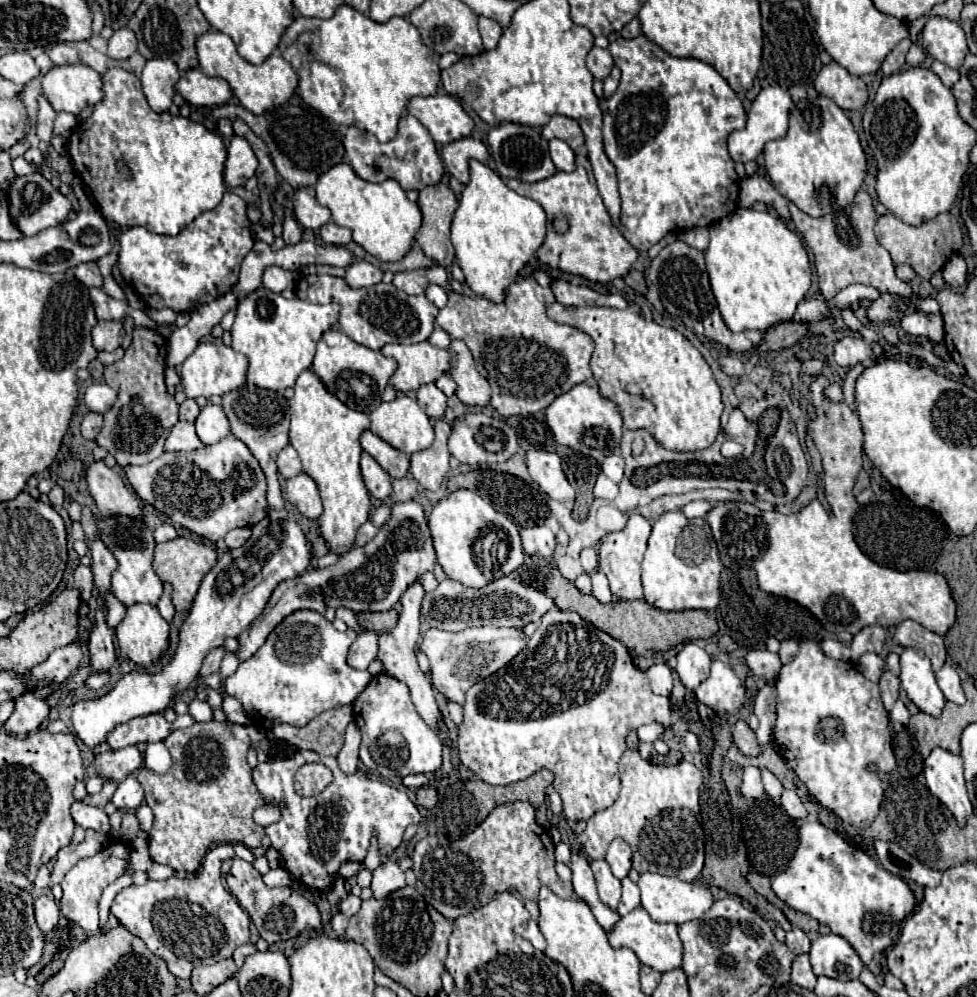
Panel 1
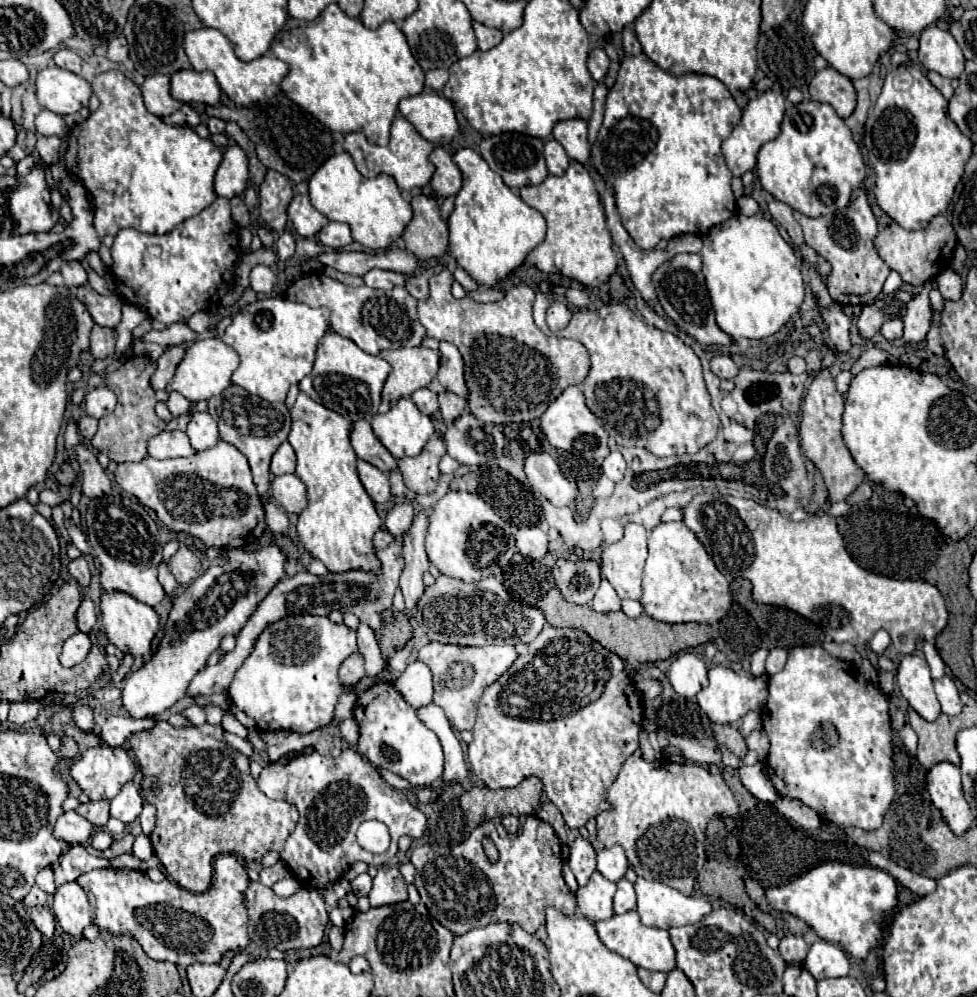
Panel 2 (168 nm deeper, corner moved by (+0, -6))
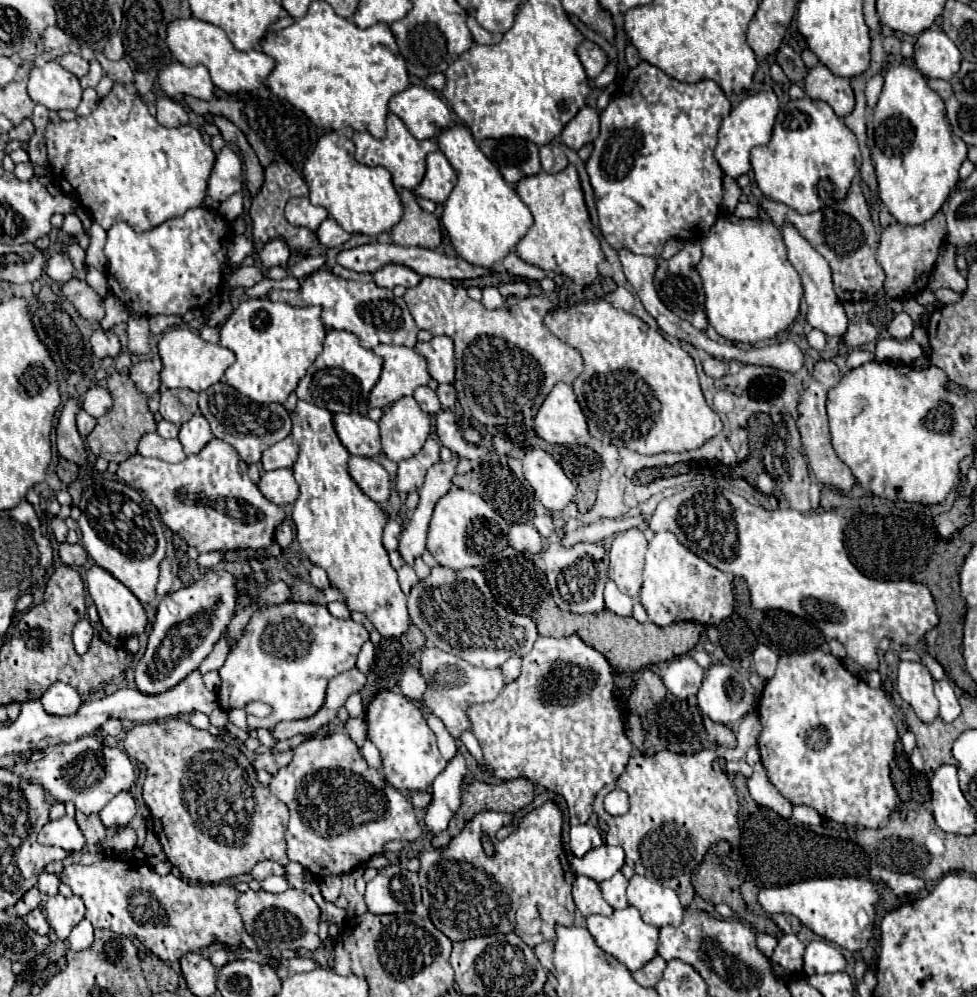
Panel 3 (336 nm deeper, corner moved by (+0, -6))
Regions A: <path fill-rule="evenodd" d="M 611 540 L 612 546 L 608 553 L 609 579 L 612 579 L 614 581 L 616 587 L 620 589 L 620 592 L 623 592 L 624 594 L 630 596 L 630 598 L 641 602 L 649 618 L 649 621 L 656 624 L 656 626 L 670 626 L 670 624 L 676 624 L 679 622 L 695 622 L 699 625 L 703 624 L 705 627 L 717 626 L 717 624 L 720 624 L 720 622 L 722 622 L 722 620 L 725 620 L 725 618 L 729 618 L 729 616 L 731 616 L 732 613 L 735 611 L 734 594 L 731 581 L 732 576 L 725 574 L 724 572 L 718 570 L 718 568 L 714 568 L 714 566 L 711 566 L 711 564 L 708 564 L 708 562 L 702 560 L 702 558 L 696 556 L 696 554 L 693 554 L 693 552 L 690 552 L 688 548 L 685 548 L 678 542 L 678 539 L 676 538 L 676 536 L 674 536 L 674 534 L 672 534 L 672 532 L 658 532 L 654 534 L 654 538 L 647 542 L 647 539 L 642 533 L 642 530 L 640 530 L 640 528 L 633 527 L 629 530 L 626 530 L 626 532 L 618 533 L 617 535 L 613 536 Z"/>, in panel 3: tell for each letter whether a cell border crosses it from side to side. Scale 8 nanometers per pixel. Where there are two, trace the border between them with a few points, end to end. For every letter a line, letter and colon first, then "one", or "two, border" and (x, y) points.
A: two, border (648, 542), (644, 555), (642, 582), (638, 599)

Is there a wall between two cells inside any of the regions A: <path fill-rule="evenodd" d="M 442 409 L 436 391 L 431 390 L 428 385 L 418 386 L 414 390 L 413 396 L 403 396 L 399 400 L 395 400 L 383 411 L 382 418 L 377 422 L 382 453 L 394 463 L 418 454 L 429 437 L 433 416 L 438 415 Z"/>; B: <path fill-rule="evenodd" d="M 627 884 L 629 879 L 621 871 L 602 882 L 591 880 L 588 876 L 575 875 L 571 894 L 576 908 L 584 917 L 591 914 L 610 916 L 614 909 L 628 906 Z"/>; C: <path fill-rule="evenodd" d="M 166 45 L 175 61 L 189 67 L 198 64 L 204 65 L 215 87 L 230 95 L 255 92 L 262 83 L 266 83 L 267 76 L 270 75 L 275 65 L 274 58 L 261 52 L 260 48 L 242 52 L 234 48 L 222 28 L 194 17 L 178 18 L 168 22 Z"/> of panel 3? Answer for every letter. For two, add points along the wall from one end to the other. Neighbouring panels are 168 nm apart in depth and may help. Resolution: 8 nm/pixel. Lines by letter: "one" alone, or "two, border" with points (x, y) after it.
A: two, border (413, 396), (419, 406), (432, 417)
B: two, border (598, 882), (598, 891), (613, 909)
C: one

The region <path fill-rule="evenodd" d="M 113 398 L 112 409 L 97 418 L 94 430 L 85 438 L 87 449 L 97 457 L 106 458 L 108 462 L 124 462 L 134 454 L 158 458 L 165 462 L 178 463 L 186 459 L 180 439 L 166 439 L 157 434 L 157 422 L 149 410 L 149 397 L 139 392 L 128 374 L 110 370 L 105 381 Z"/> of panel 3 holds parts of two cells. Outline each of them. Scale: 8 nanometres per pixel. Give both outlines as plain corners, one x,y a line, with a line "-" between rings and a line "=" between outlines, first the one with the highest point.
112,369
105,384
113,398
112,409
97,418
94,430
85,438
85,445
92,454
106,458
108,462
124,462
137,454
138,442
144,434
157,431
157,422
153,412
149,410
149,397
137,390
128,374
118,373
=
147,432
138,442
137,453
140,456
158,458
165,462
178,463
186,459
180,439
162,438
155,432

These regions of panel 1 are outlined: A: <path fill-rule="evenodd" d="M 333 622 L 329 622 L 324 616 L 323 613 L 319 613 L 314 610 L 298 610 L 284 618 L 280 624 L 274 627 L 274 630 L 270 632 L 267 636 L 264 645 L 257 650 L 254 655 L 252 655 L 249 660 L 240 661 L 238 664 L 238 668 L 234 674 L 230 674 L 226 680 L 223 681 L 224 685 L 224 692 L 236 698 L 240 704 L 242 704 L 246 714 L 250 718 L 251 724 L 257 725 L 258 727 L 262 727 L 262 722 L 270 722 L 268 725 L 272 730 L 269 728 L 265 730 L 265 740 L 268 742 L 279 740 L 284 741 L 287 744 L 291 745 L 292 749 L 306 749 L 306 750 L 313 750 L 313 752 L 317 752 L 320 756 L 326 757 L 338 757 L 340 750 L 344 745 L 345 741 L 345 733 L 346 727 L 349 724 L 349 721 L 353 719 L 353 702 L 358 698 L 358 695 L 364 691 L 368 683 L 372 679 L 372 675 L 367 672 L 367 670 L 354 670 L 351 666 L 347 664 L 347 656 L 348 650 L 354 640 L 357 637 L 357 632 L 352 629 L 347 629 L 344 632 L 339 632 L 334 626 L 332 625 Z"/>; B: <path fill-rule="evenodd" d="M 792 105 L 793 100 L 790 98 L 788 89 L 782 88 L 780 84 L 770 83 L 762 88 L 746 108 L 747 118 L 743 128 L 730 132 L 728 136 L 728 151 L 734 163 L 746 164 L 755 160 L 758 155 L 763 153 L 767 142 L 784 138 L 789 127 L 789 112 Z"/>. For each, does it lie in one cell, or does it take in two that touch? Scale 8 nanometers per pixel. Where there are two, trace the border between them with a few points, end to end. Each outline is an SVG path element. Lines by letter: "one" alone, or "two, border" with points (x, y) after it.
A: two, border (351, 705), (339, 705), (327, 709), (301, 726), (289, 725), (278, 721), (271, 724)
B: one

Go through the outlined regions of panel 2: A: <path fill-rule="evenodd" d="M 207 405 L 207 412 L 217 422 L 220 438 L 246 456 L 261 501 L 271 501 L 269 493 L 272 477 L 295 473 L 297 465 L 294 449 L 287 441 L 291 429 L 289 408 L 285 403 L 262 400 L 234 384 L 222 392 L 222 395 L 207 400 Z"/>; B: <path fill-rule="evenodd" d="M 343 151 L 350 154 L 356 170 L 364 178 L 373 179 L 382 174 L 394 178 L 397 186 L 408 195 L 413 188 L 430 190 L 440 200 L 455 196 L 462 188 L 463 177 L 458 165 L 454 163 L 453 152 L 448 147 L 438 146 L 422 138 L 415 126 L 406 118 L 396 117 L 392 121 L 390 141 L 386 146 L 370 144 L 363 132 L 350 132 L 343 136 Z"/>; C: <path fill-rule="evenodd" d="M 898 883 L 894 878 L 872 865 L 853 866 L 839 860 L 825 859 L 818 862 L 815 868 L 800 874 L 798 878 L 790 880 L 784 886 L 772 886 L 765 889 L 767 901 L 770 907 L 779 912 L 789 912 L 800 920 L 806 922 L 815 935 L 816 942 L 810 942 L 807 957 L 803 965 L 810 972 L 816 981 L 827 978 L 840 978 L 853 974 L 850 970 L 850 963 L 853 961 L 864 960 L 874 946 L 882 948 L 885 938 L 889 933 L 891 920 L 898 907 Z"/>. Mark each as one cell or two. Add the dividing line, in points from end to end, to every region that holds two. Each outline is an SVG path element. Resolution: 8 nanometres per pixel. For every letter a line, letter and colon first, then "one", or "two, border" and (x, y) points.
A: two, border (286, 441), (271, 455), (269, 469), (272, 476)
B: two, border (434, 146), (428, 156), (429, 161), (434, 166), (429, 187)
C: two, border (816, 938), (823, 938), (836, 943), (853, 960)

